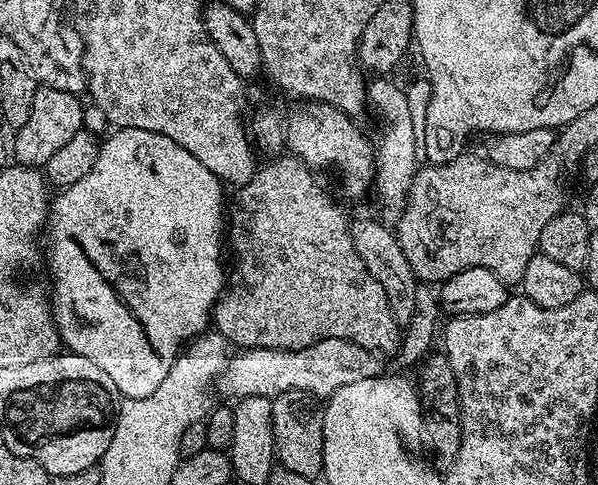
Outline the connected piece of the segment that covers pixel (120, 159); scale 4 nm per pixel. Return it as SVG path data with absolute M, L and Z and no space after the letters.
M118 128L99 145L96 164L92 164L88 176L76 180L76 184L65 187L62 194L53 199L48 215L50 230L50 270L54 273L52 286L52 313L54 325L58 327L60 342L71 354L79 354L108 375L112 384L116 384L122 398L143 398L152 396L172 364L183 353L184 344L207 333L212 322L214 303L222 296L228 282L228 274L222 271L222 250L224 254L224 202L222 206L223 183L192 152L188 152L176 140L160 132L148 132L144 128Z

